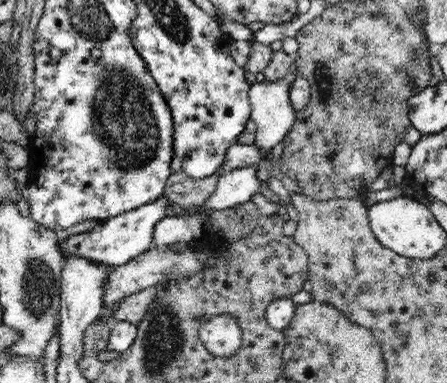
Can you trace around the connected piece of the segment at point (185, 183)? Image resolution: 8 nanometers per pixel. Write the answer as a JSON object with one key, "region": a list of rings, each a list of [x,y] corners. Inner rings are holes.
{"region":[[[225,162],[213,175],[203,179],[189,178],[183,169],[172,171],[166,183],[164,195],[182,208],[203,206],[215,191],[220,175],[231,171],[232,169]]]}

